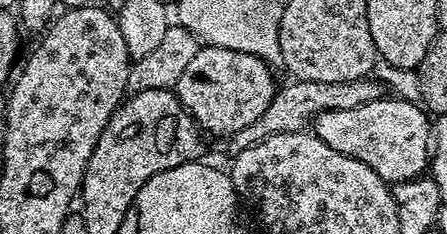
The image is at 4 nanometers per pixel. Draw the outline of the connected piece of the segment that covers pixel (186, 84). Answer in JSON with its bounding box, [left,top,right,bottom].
[176,44,276,135]

